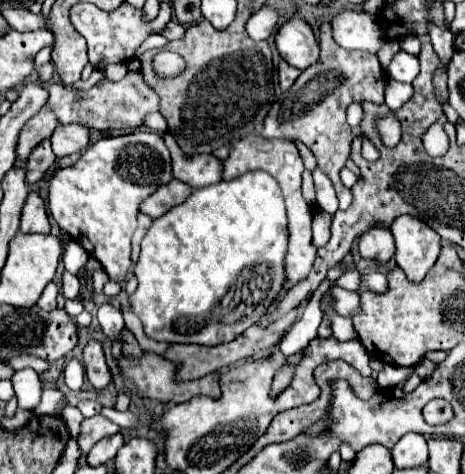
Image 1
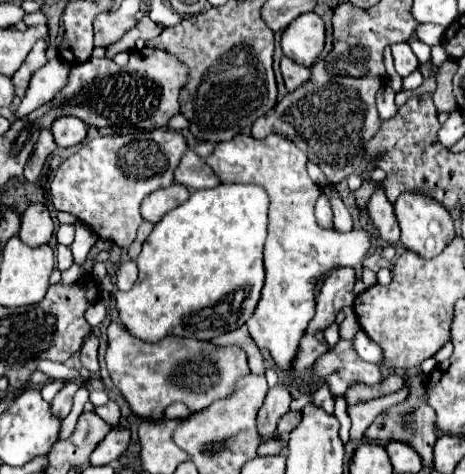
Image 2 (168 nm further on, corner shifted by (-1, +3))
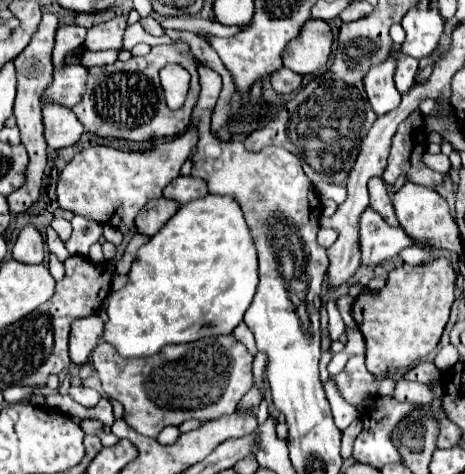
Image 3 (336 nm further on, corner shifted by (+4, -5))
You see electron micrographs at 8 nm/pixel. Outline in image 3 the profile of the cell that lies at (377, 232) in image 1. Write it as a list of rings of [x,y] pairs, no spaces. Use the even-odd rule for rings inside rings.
[[[380,176],[372,178],[368,182],[368,190],[370,190],[370,206],[392,226],[398,226],[398,218],[394,214],[394,208],[392,208],[392,200],[390,200],[390,194],[386,190],[386,184]]]

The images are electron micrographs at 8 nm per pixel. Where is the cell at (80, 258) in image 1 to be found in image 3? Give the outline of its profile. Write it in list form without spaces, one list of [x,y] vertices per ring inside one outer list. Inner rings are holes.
[[[54,218],[54,220],[52,220],[52,228],[60,234],[60,238],[62,238],[64,242],[70,238],[72,226],[70,226],[70,222],[68,222],[68,220],[64,220],[64,218]]]

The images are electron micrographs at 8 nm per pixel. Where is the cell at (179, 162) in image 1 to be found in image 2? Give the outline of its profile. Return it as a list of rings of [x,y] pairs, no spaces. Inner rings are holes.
[[[193,148],[185,150],[185,156],[181,158],[175,180],[179,184],[185,184],[189,190],[201,190],[201,188],[215,188],[219,184],[217,174],[207,166],[207,162],[195,154]]]

